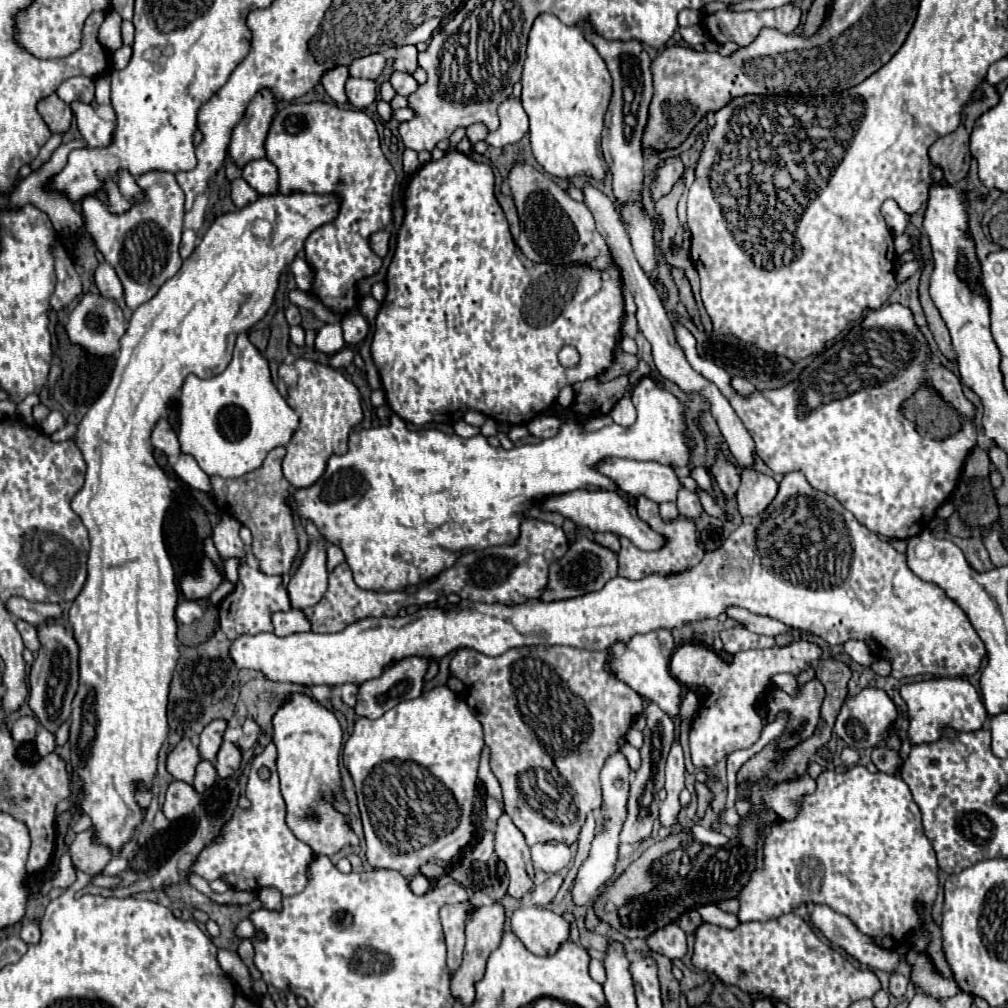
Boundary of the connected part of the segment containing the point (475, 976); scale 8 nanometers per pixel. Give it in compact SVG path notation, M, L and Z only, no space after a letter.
M491 903L491 905L483 905L477 907L465 927L465 935L467 935L467 943L465 943L465 953L463 953L463 965L459 967L459 971L453 975L451 979L451 993L453 997L461 999L465 1005L471 1005L473 997L475 997L475 989L473 983L479 981L485 973L485 963L487 957L491 955L491 951L495 951L501 943L501 935L503 935L503 925L505 925L505 907L501 903Z

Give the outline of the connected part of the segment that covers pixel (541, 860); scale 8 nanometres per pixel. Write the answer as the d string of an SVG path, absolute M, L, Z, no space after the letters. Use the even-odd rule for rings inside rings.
M537 843L531 847L531 859L535 869L547 871L547 873L559 873L561 869L565 869L571 859L573 853L569 849L569 845L565 843Z

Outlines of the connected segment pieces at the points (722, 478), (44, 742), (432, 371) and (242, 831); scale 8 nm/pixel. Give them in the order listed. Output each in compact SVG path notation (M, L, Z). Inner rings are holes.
M717 449L717 461L711 465L711 475L715 477L715 485L721 489L723 497L729 501L735 497L739 483L741 483L741 473L739 469L725 457L723 449Z
M41 729L37 733L35 745L37 745L37 751L39 751L41 757L47 755L47 753L51 753L51 751L55 751L55 737L53 737L53 733L47 731L47 729Z
M451 151L443 155L439 161L425 163L413 177L405 195L405 217L397 233L397 245L387 269L387 295L381 303L381 311L377 315L371 357L381 375L381 383L385 389L385 397L389 407L407 423L425 425L425 423L455 423L463 419L467 411L481 411L483 415L507 423L507 425L527 425L537 415L541 415L547 407L551 407L557 399L557 393L565 385L573 385L577 381L585 381L593 375L603 373L613 359L613 349L619 337L621 319L623 319L623 297L621 297L621 275L619 267L611 265L607 271L595 271L585 265L547 265L529 261L521 249L515 245L507 219L495 199L495 177L493 169L485 163L475 163L459 151ZM563 345L577 347L581 361L577 367L567 369L559 363L557 355Z
M269 743L263 753L253 759L245 791L247 799L251 801L251 809L237 809L233 813L233 819L223 827L219 841L207 845L201 851L193 867L199 877L207 881L221 877L233 889L259 891L261 887L277 887L283 895L295 895L303 891L307 883L307 867L315 857L309 845L299 841L285 823L285 803L279 791L275 757L275 745Z

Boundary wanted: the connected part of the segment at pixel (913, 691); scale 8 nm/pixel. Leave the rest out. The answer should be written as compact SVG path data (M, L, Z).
M961 677L955 679L929 679L907 683L901 687L901 697L909 707L909 739L913 745L937 741L941 737L943 727L951 727L955 731L977 731L987 721L987 711L981 703L977 689Z

